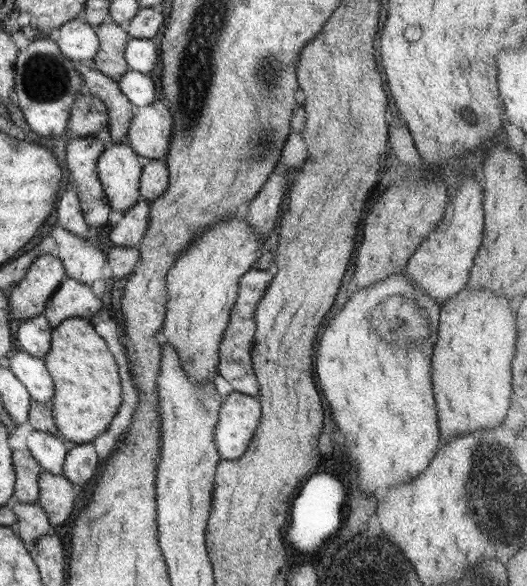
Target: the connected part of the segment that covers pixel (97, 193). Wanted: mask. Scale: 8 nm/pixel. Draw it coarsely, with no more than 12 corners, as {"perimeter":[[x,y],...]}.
{"perimeter":[[71,136],[67,168],[85,222],[108,225],[111,212],[96,170],[105,147]]}

